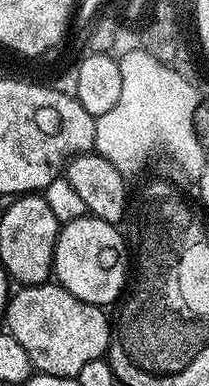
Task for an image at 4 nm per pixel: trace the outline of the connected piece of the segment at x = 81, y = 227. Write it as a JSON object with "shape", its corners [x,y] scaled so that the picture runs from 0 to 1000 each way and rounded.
{"shape":[[[426,554],[388,557],[321,580],[311,573],[282,588],[258,648],[254,723],[402,782],[474,793],[541,790],[589,764],[612,736],[608,624],[550,583]]]}

